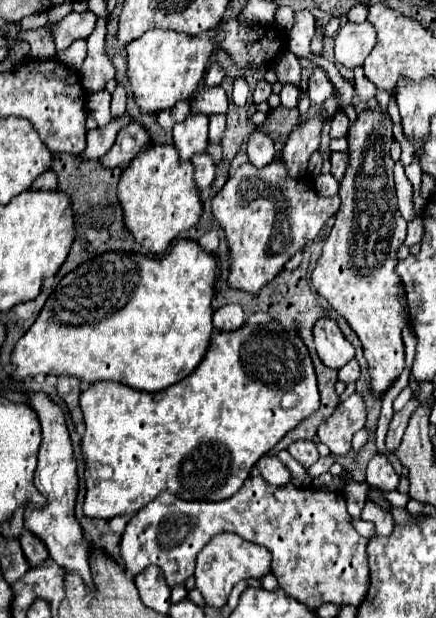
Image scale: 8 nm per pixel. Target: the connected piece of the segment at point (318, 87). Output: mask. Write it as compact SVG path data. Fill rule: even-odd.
M317 67L317 69L311 73L311 77L309 77L309 97L311 97L311 103L323 105L323 101L325 101L333 91L335 91L335 87L333 87L329 75L327 75L321 67Z

